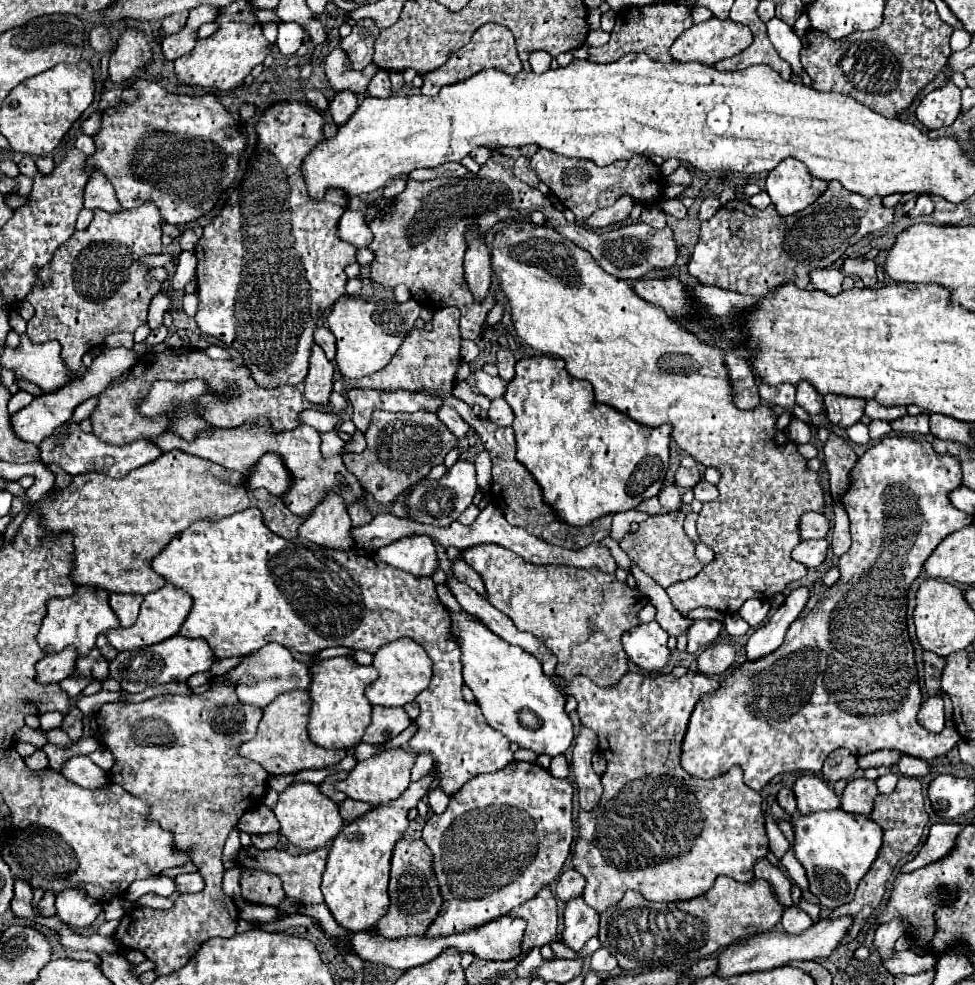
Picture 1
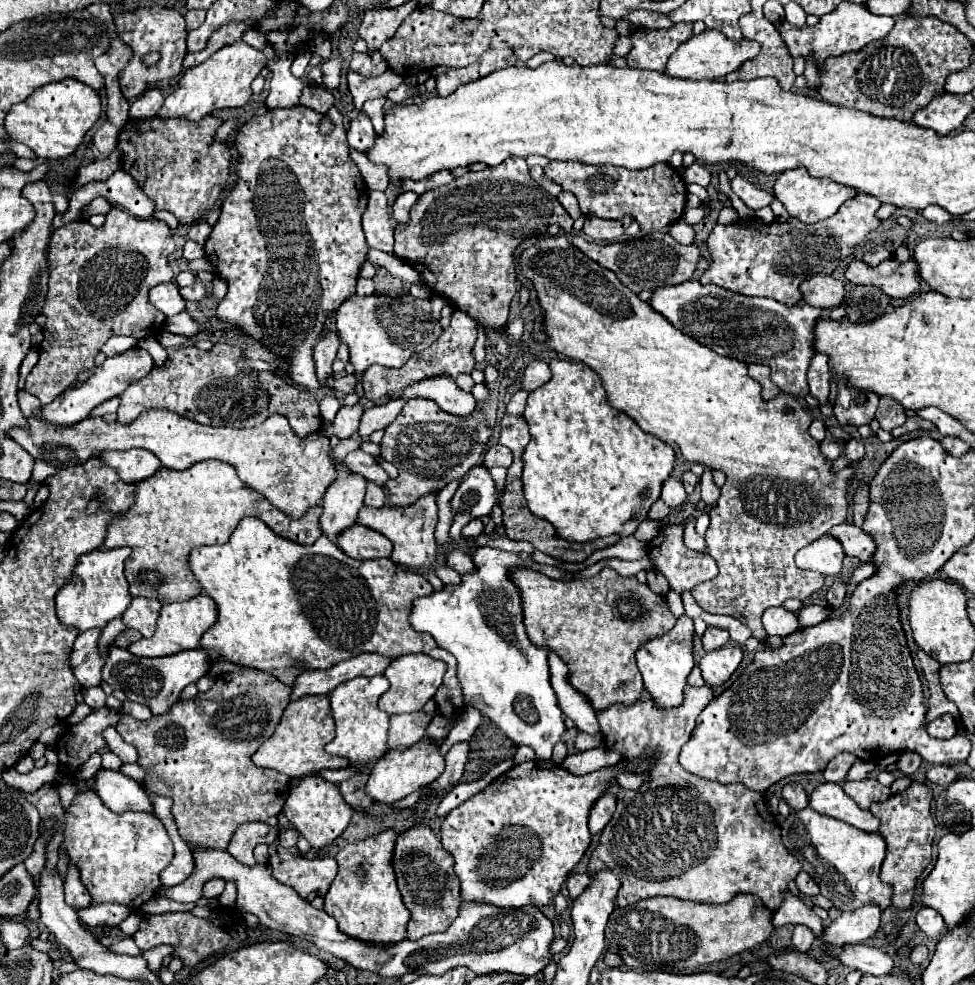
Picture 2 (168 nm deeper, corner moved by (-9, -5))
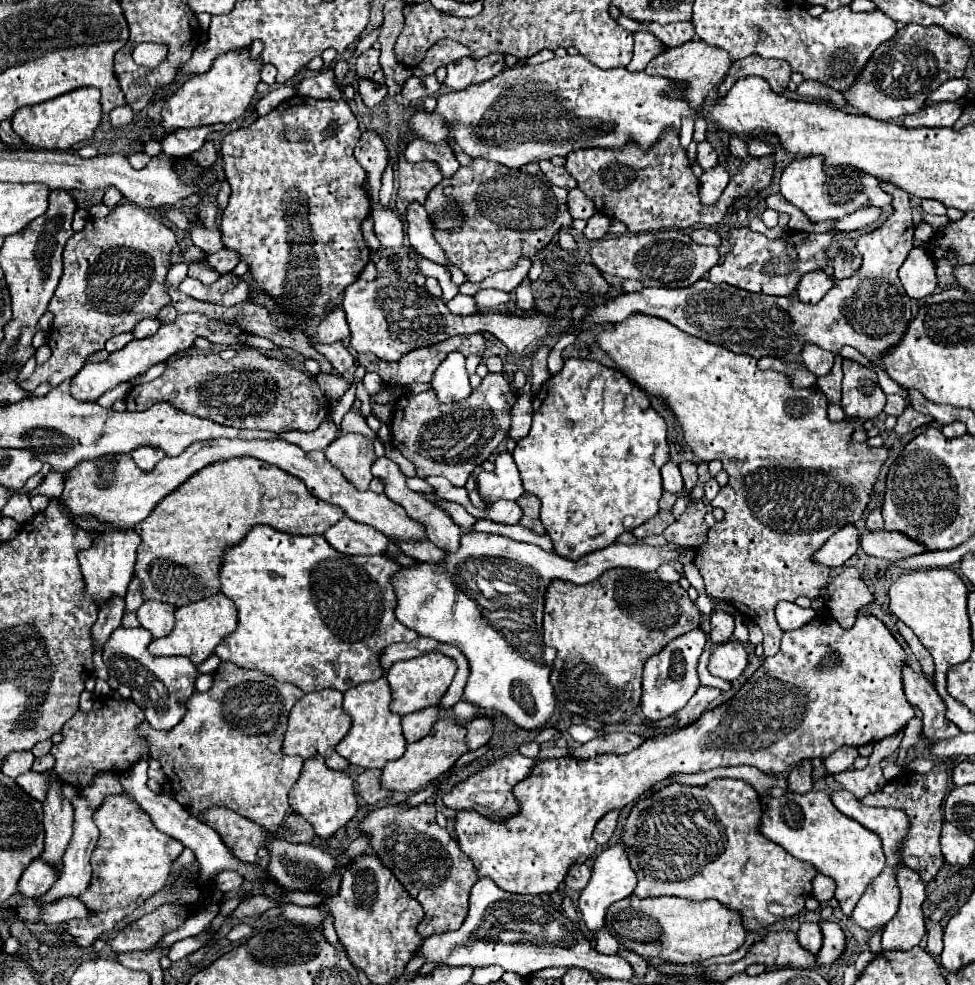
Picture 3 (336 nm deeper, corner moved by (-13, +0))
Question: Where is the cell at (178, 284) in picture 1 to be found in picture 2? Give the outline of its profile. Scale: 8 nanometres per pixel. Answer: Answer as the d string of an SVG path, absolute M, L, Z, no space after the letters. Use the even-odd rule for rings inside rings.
M196 280L192 286L180 288L180 294L182 294L184 300L192 300L192 302L196 302L196 300L202 300L202 298L204 298L206 288L204 288L204 284L202 284L200 280Z

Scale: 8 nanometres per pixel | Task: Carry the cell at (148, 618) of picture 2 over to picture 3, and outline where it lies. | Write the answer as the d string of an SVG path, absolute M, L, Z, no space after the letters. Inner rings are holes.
M144 601L138 609L138 621L144 629L152 631L154 637L166 637L174 629L174 607L160 601Z

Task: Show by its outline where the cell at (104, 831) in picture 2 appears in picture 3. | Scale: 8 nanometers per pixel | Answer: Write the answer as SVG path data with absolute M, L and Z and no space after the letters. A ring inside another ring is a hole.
M124 795L106 797L96 809L94 821L100 829L100 839L92 853L92 879L88 891L78 897L90 911L90 917L72 919L64 925L64 931L74 937L78 947L90 947L102 933L112 931L120 919L138 909L156 891L164 889L172 873L172 863L184 849L180 841L158 831L150 815L134 799Z

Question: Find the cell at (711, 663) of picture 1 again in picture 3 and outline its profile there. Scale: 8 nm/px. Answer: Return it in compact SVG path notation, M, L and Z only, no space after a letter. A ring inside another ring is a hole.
M728 639L726 643L714 647L708 661L708 671L720 679L734 681L742 675L746 665L748 665L748 653L744 645L738 639Z

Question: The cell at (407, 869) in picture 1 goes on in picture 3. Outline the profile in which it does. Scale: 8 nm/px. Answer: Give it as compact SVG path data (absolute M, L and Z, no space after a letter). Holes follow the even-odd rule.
M386 805L364 817L358 823L358 829L370 839L374 855L382 865L388 867L402 887L424 907L424 919L418 925L422 937L456 931L464 923L470 889L478 881L478 873L474 871L470 857L460 851L458 841L436 823L434 805Z

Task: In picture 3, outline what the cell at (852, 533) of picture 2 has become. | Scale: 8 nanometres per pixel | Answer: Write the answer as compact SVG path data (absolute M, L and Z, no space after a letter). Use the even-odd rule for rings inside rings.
M868 531L862 535L860 545L870 557L890 559L890 561L908 559L912 555L928 551L926 547L922 547L922 543L902 535L900 531L876 531L876 533Z

